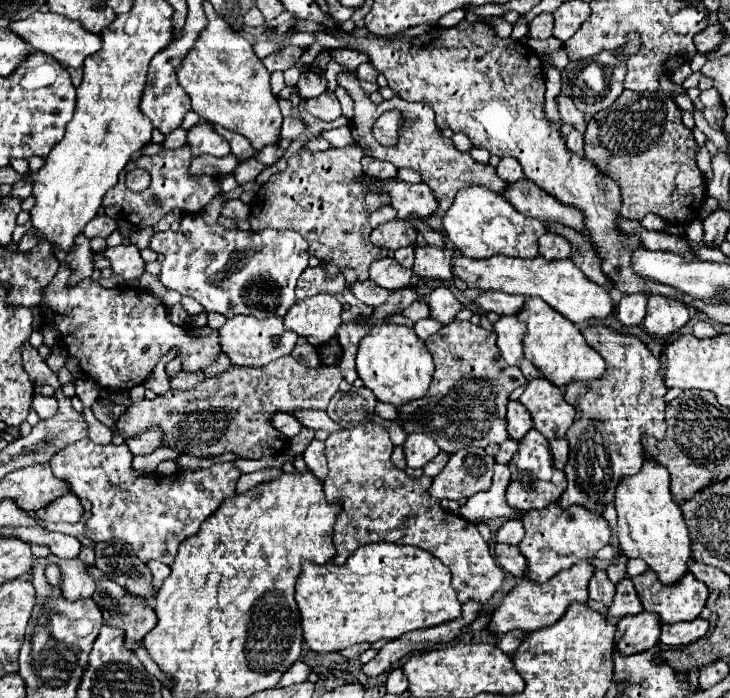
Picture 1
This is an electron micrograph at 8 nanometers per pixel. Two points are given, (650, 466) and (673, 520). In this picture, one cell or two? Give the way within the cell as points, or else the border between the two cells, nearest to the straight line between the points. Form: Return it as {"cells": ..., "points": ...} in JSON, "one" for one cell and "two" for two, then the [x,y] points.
{"cells":"one","points":[[660,488],[660,513],[673,519]]}

